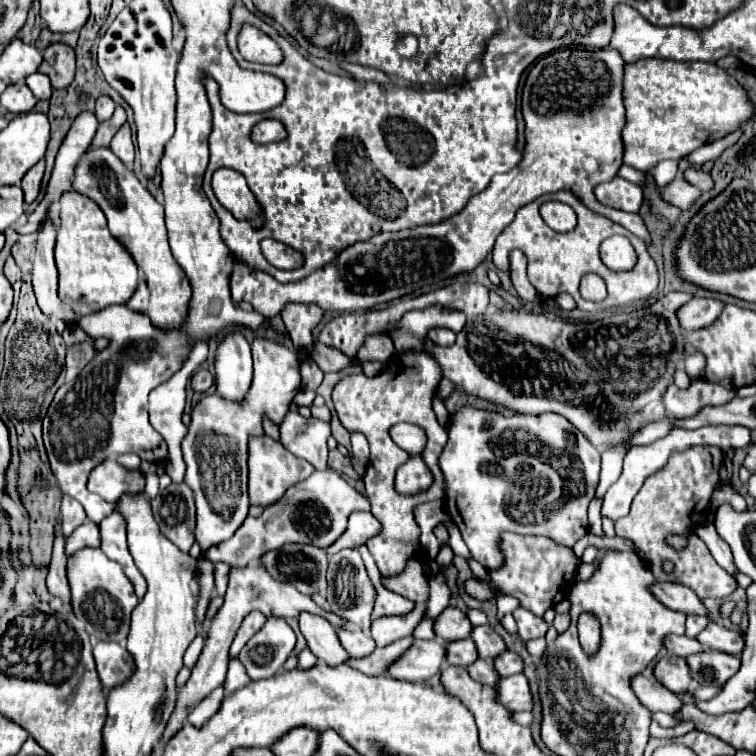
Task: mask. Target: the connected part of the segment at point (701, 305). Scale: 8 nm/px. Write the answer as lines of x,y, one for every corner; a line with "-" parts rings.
692,299
676,311
676,317
678,317
680,329
690,331
690,329
700,329
700,327
712,325
712,321
718,319
722,309
724,309
724,305
720,301

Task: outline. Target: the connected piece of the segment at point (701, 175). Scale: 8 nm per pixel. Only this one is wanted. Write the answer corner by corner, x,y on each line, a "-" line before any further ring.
688,167
688,169
684,171
684,179
686,179
688,183
692,183
694,187
698,187
700,191
708,191
708,189
712,187
712,179
710,179
710,175
704,173
702,169

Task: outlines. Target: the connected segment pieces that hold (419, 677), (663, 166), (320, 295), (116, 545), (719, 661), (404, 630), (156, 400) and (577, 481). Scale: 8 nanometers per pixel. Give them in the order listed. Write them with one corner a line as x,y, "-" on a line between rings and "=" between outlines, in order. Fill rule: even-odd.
414,639
402,657
388,665
386,675
402,681
428,681
442,667
444,647
442,641
=
668,159
668,161
660,161
658,165
656,165
656,169
652,169
648,175
654,179
654,183
658,185
658,187
662,187
662,185
668,185
674,177
676,177
676,173
678,173
678,163
680,163
680,159
=
582,47
582,49
558,49
542,59
538,59
532,69
528,71
526,83
522,87
522,115
526,123
526,145
522,151
522,161
510,169
504,175
494,175
490,185
474,195
468,205
434,225
422,225
422,227
412,227
412,229
402,229
396,233
378,233
372,239
358,241
344,251
332,261
326,263
322,269
316,269
310,277
304,277
294,283
278,283
272,275
250,269
242,259
234,261
234,271
230,275
230,291
232,297
240,297
248,303
252,303
253,309
265,318
271,319
280,314
288,303
302,303
318,305
324,311
360,311
360,309
370,309
374,305
394,301
398,297
410,295
412,291
418,291
428,285
436,285
452,275
458,273
470,273
476,269
476,265
492,251
496,237
512,223
516,211
536,197
544,193
556,193
556,191
572,191
584,207
588,207
594,213
600,213
604,217
610,217
612,221
624,225
630,229
634,235
644,239
646,243
650,241
648,229
640,215
632,213
622,213
614,211
612,207
604,207
602,203
596,201
594,197
594,187
598,183
610,181
616,177
616,171
622,165
622,139
620,131
624,125
624,105
622,105
622,69
624,61
620,53
612,47
606,49
594,49
594,47
=
114,511
112,515
108,515
102,523
100,523
100,537
102,537
102,547
104,553
122,565
126,577
132,581
134,591
138,595
138,599
144,597
146,593
146,579
142,577
142,573
138,571
138,567
134,565
134,559
128,551
128,543
126,543
126,519
120,515
120,511
=
700,651
686,657
696,685
724,685
740,669
740,659
722,651
=
416,605
414,613
408,615
390,615
390,617
378,617
372,621
370,637
376,641
376,647
388,645
400,637
412,635
412,629
422,621
424,605
=
200,337
198,343
194,345
192,353
188,355
186,363
182,365
182,369
178,373
174,373
174,377
170,377
170,381
158,385
152,393
150,393
150,423
152,427
164,437
164,441
168,443
168,449
170,449
170,457
168,457
168,467
166,467
166,473
172,477
174,483
180,483
184,479
184,461
182,461
182,451
180,451
180,443
182,443
182,437
186,435
186,425
182,423
182,413
184,413
184,399
186,399
186,383
192,375
192,371
196,371
208,357
208,345
210,345
210,339
208,337
=
458,409
456,413
450,413
448,441
439,457
439,466
446,481
444,505
448,509
448,495
456,495
454,511
450,509
448,513
458,525
472,557
486,569
498,569
502,565
502,555
496,547
502,531
546,535
568,547
572,547
588,531
586,511
600,481
600,451
560,415
544,413
502,417
500,413
486,409
-
568,467
582,469
578,473
570,473
-
526,477
544,477
544,495
538,495
532,485
526,485

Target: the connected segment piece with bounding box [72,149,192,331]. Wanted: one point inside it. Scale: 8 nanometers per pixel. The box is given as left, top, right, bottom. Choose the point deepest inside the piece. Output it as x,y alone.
136,219

